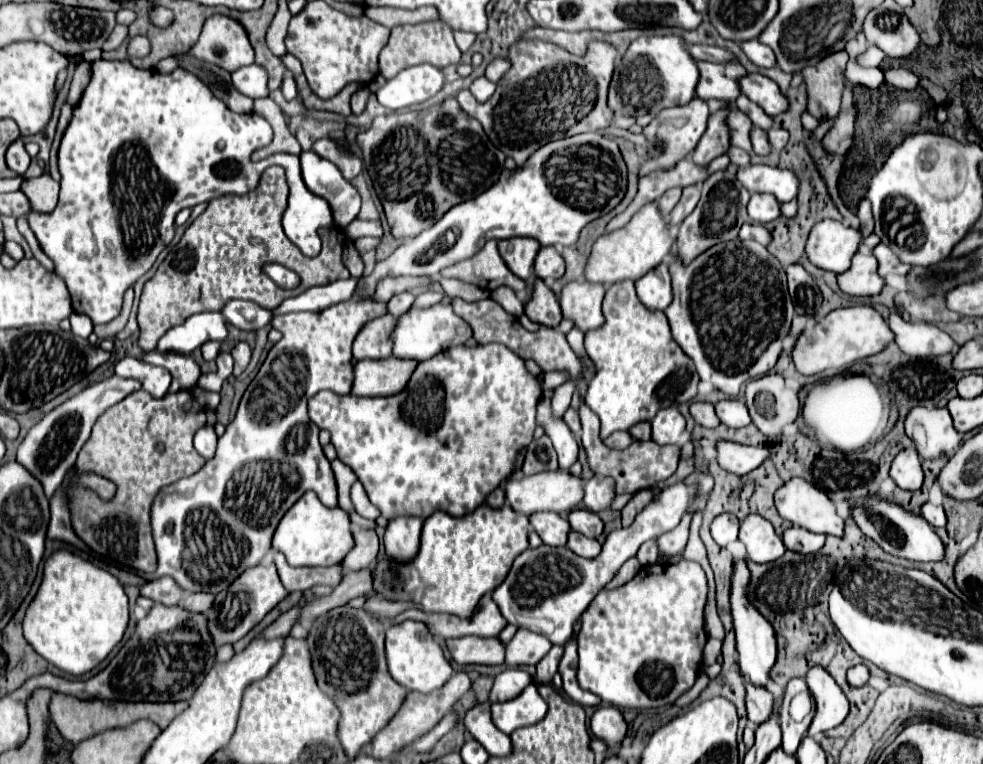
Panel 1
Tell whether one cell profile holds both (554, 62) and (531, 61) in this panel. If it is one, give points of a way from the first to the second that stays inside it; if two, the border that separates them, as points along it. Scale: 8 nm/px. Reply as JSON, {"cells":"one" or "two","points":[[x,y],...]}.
{"cells":"one","points":[[540,64]]}

